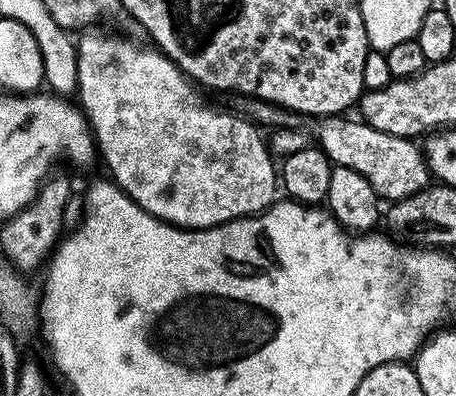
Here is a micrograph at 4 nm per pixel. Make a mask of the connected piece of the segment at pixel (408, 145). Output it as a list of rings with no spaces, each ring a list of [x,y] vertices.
[[[237,97],[234,100],[231,104],[232,110],[254,125],[267,127],[265,129],[304,128],[311,133],[330,163],[338,167],[355,169],[355,173],[363,173],[363,177],[371,181],[371,189],[375,189],[375,193],[382,200],[398,201],[409,198],[431,183],[426,156],[418,144],[416,147],[413,139],[379,133],[379,129],[367,125],[364,121],[358,121],[356,118],[355,120],[345,119],[349,117],[344,114],[306,118],[304,115],[297,114],[296,111],[288,111],[285,107],[279,107],[275,103],[268,103],[262,99]]]

